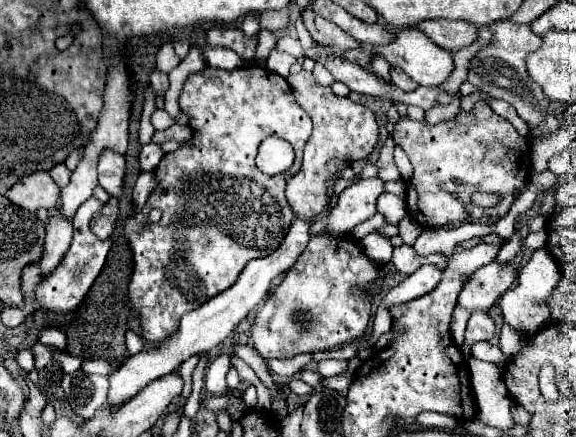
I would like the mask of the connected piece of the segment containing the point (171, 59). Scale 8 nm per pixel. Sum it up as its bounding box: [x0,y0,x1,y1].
[156,43,180,73]

